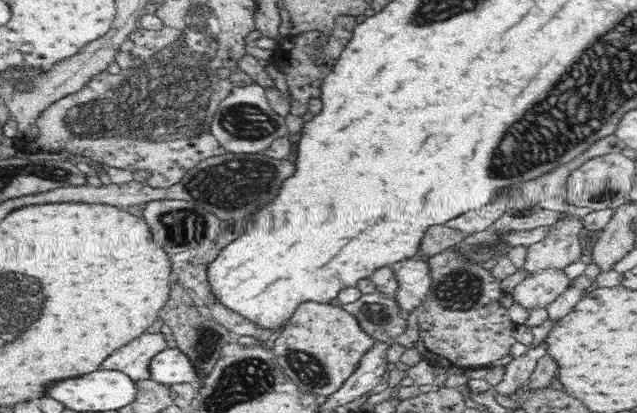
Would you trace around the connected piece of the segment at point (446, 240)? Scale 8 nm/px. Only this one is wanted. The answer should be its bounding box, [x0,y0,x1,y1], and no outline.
[418,224,465,259]

